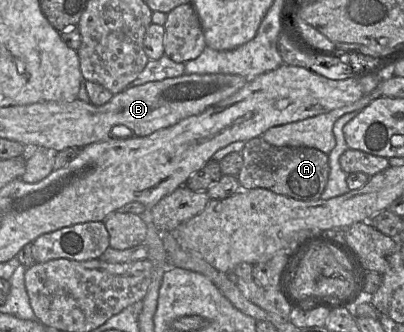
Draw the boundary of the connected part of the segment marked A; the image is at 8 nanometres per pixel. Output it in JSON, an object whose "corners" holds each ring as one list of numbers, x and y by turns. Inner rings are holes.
{"corners":[[258,136,245,142,241,154,243,165,236,176,241,190,264,188,297,200,321,199,330,173,329,156,326,153,310,147,277,147]]}

